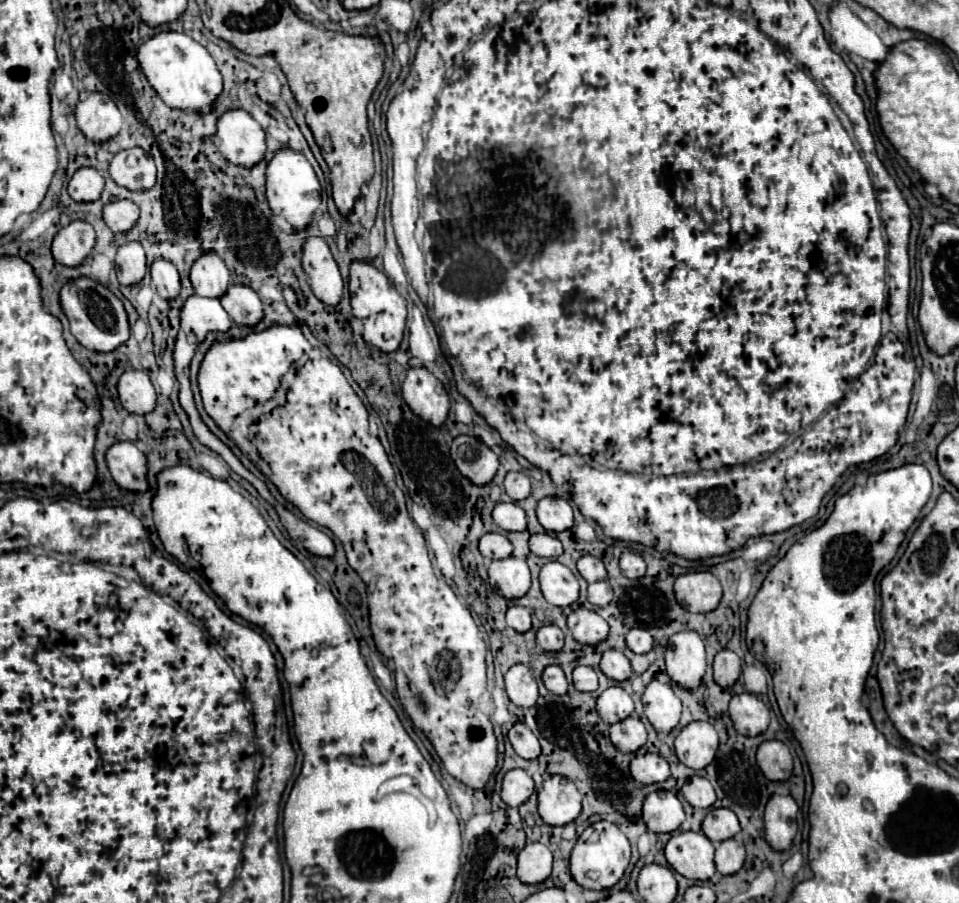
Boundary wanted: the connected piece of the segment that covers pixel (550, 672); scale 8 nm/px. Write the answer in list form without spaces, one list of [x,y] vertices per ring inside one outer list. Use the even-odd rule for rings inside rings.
[[[548,665],[542,673],[542,681],[544,681],[546,689],[554,695],[564,695],[568,689],[568,681],[566,681],[566,675],[560,665]]]

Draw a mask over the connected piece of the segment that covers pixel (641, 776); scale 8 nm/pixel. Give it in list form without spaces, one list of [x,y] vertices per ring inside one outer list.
[[[638,753],[630,765],[632,777],[642,785],[662,783],[670,777],[670,765],[664,757],[654,753]]]

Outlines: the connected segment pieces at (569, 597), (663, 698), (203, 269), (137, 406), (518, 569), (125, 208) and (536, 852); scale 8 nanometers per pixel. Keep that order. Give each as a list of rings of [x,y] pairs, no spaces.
[[[548,561],[542,567],[540,585],[542,585],[542,593],[546,601],[556,607],[572,605],[580,593],[578,579],[574,577],[574,573],[558,561]]]
[[[652,681],[646,687],[642,701],[644,701],[644,713],[658,733],[670,733],[678,725],[682,703],[674,695],[670,685]]]
[[[212,251],[196,259],[190,271],[190,281],[196,295],[220,299],[230,287],[230,271],[224,261]]]
[[[126,371],[118,381],[118,397],[124,409],[134,415],[146,415],[156,407],[156,391],[146,371]]]
[[[508,557],[492,561],[488,567],[490,585],[506,599],[520,599],[530,589],[530,569],[524,559]]]
[[[118,199],[104,207],[104,221],[114,233],[126,233],[128,229],[132,229],[132,225],[136,225],[138,217],[138,205],[128,199]]]
[[[528,843],[518,855],[518,877],[522,883],[536,885],[552,873],[552,851],[542,843]]]

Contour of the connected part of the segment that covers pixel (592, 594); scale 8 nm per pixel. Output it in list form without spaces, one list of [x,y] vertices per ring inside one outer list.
[[[596,581],[596,583],[590,583],[588,585],[588,601],[592,605],[598,605],[598,607],[604,607],[612,601],[612,587],[608,581]]]

